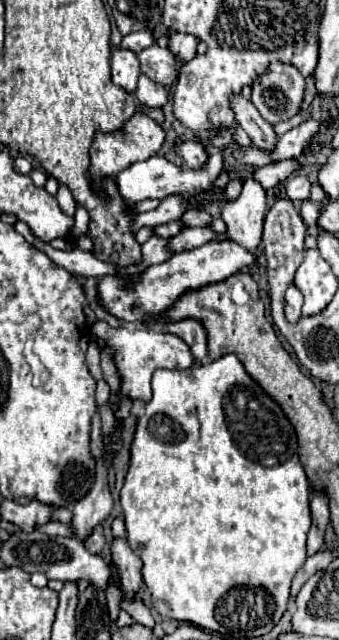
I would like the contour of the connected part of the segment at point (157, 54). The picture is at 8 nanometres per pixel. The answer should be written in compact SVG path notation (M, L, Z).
M157 44L141 50L139 62L141 62L141 72L163 86L171 86L179 76L175 56L167 48L161 48Z

